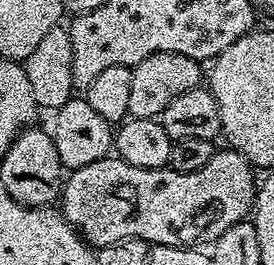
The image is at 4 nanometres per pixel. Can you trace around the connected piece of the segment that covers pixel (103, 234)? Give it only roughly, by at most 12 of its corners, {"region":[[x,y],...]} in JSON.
{"region":[[118,155],[70,170],[61,212],[92,247],[203,247],[252,212],[256,170]]}

